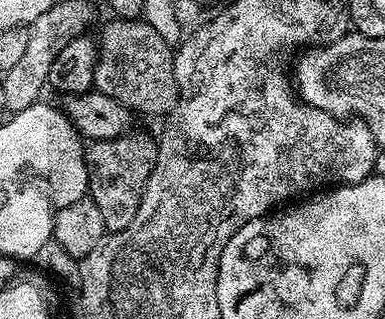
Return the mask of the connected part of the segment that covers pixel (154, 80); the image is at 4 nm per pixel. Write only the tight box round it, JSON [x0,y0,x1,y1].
[93,17,179,116]

